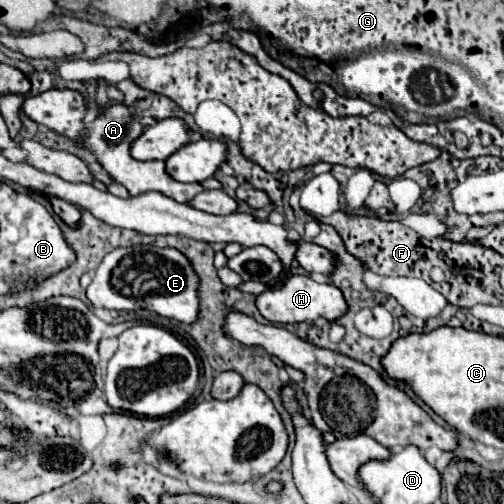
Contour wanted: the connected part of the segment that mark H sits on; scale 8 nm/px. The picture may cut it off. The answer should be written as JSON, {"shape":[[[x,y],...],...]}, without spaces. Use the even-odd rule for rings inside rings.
{"shape":[[[292,276],[280,290],[268,290],[260,294],[256,298],[256,306],[266,320],[280,324],[298,324],[298,322],[314,324],[318,318],[332,322],[348,312],[348,304],[334,284],[318,284],[310,276]]]}

